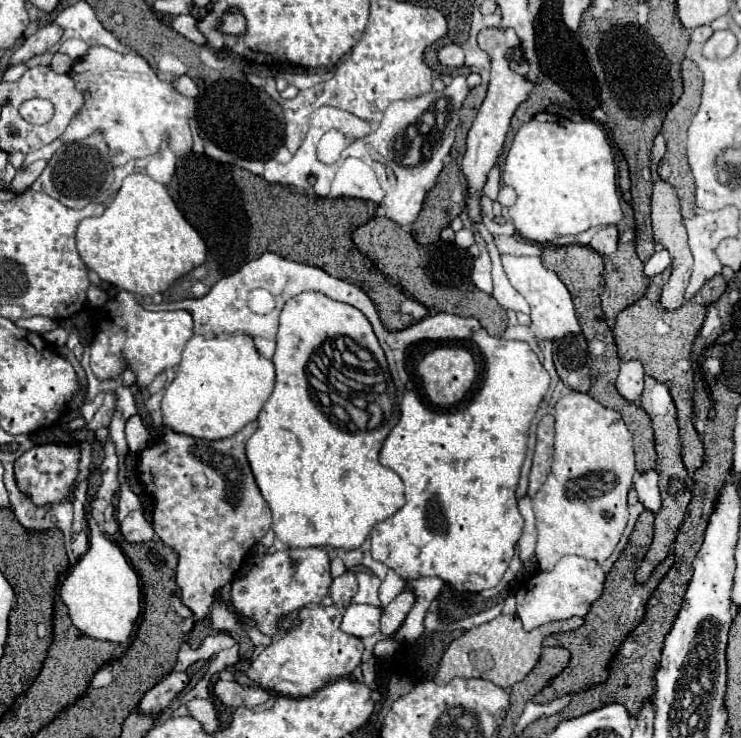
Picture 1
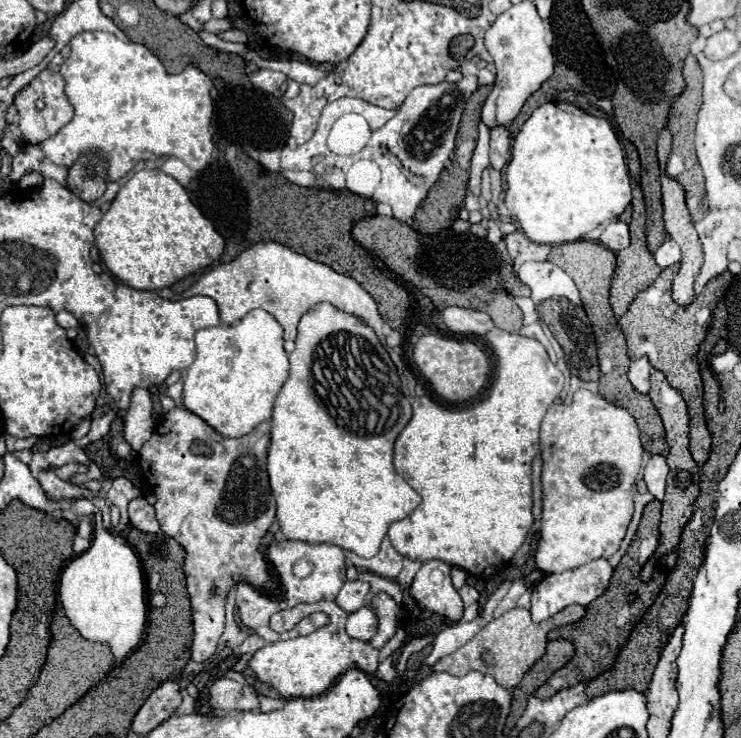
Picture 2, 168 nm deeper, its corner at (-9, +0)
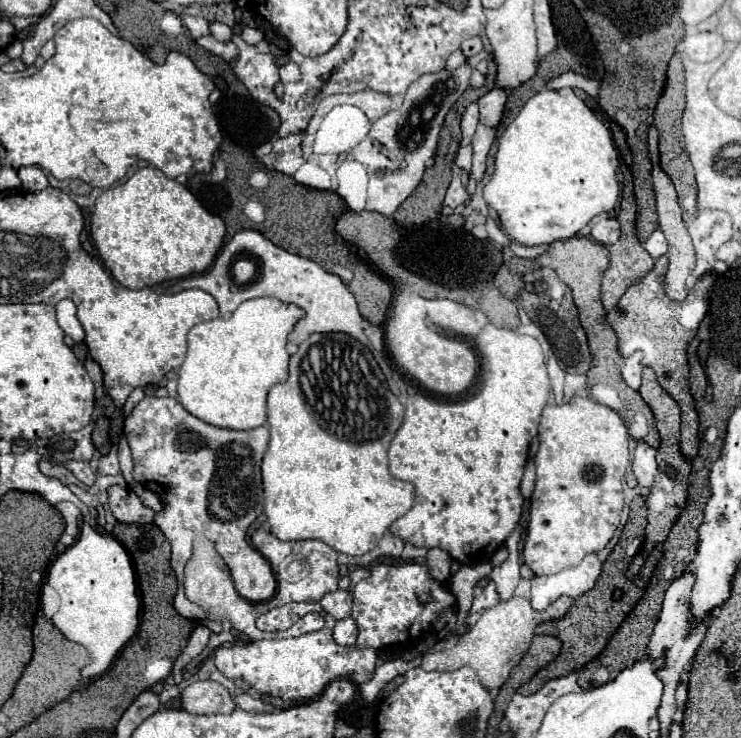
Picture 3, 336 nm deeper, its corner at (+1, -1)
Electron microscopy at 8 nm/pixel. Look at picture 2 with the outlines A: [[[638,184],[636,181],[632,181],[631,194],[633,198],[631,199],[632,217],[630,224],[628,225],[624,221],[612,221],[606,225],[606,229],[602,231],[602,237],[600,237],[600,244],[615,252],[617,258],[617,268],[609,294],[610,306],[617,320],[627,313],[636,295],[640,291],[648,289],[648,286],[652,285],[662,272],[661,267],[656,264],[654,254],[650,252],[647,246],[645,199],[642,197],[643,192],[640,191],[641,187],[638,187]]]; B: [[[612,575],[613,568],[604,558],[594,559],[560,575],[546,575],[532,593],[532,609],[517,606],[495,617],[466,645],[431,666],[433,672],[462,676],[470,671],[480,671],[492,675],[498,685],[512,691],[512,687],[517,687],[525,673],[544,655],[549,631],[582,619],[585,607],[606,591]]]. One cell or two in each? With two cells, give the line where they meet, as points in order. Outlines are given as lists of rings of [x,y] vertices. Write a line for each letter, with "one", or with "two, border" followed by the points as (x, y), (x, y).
A: two, border (629, 225), (629, 244), (626, 248), (615, 252)
B: two, border (584, 607), (577, 603), (570, 604), (539, 622), (531, 618), (530, 610)

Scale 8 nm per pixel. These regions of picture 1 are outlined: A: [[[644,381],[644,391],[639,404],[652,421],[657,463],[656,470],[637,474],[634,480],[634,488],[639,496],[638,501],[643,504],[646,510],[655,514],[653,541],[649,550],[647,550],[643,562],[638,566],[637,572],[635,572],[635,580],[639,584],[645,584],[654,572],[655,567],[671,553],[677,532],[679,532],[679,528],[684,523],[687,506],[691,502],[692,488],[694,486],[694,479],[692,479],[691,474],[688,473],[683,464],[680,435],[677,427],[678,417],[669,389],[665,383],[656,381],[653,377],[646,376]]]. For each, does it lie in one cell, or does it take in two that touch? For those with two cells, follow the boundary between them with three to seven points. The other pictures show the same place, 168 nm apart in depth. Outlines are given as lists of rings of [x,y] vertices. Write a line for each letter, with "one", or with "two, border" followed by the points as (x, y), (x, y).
A: two, border (656, 470), (661, 506), (655, 514)

